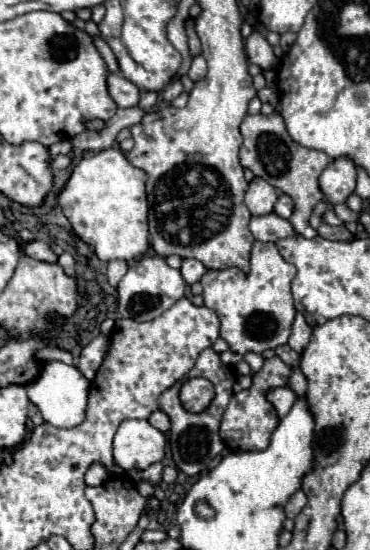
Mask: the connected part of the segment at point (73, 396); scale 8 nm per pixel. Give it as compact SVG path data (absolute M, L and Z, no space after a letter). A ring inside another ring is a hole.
M57 360L43 362L39 376L29 382L27 386L29 400L41 410L43 420L57 428L75 428L85 420L87 410L87 392L89 392L89 380L75 368Z

